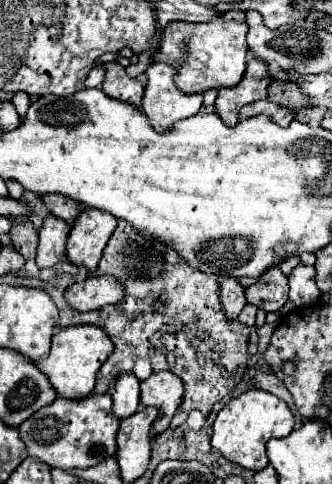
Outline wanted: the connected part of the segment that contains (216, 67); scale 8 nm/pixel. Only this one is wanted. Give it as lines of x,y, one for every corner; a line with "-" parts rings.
218,18
214,22
170,22
160,38
160,44
152,56
154,62
170,62
176,66
176,86
184,94
206,92
208,88
236,86
246,70
246,32
248,24
238,20

